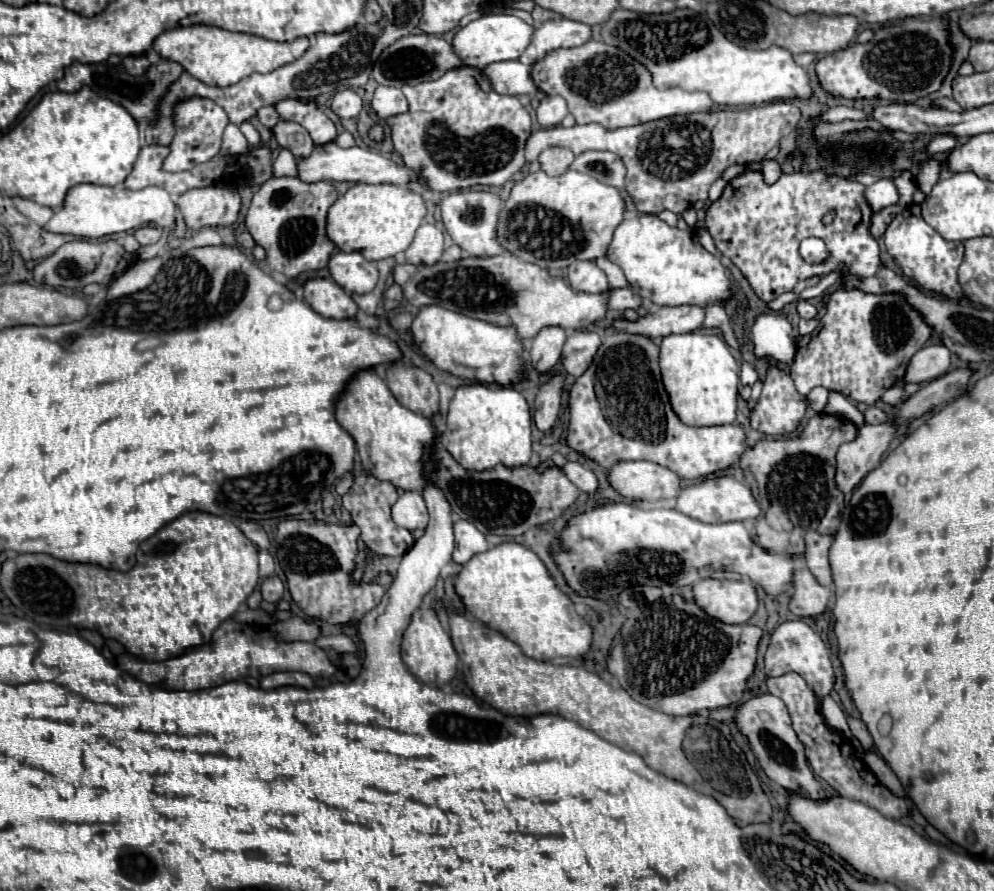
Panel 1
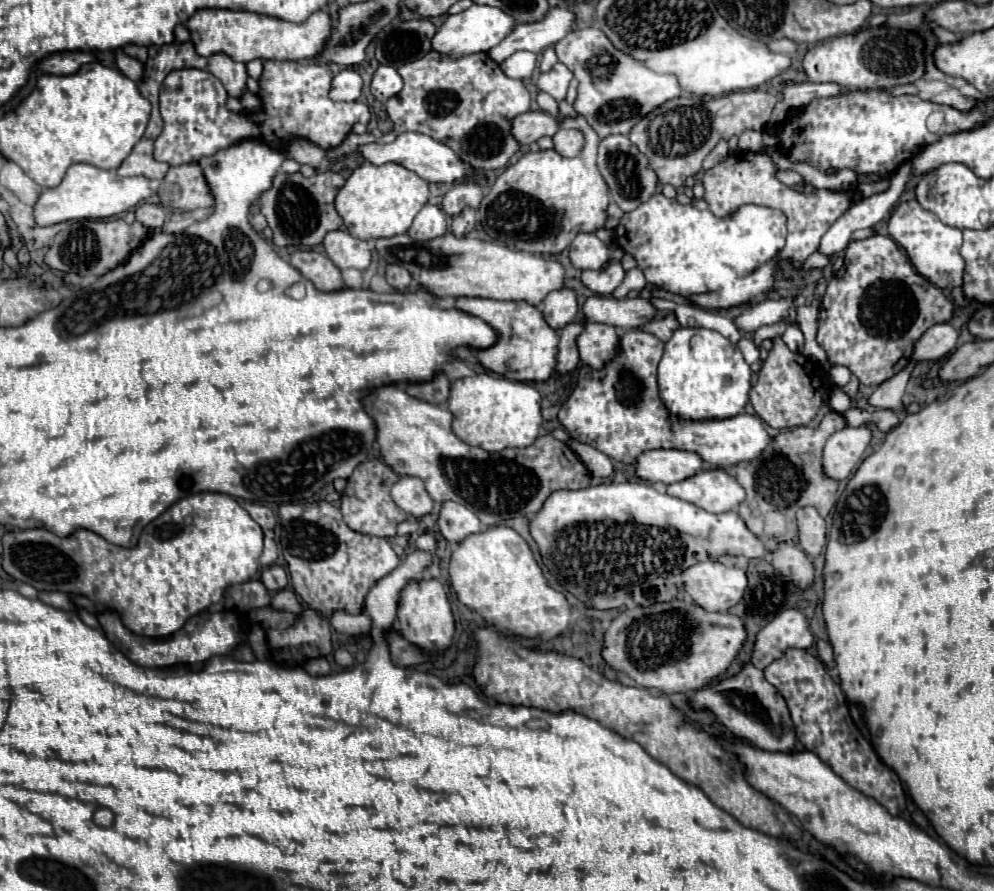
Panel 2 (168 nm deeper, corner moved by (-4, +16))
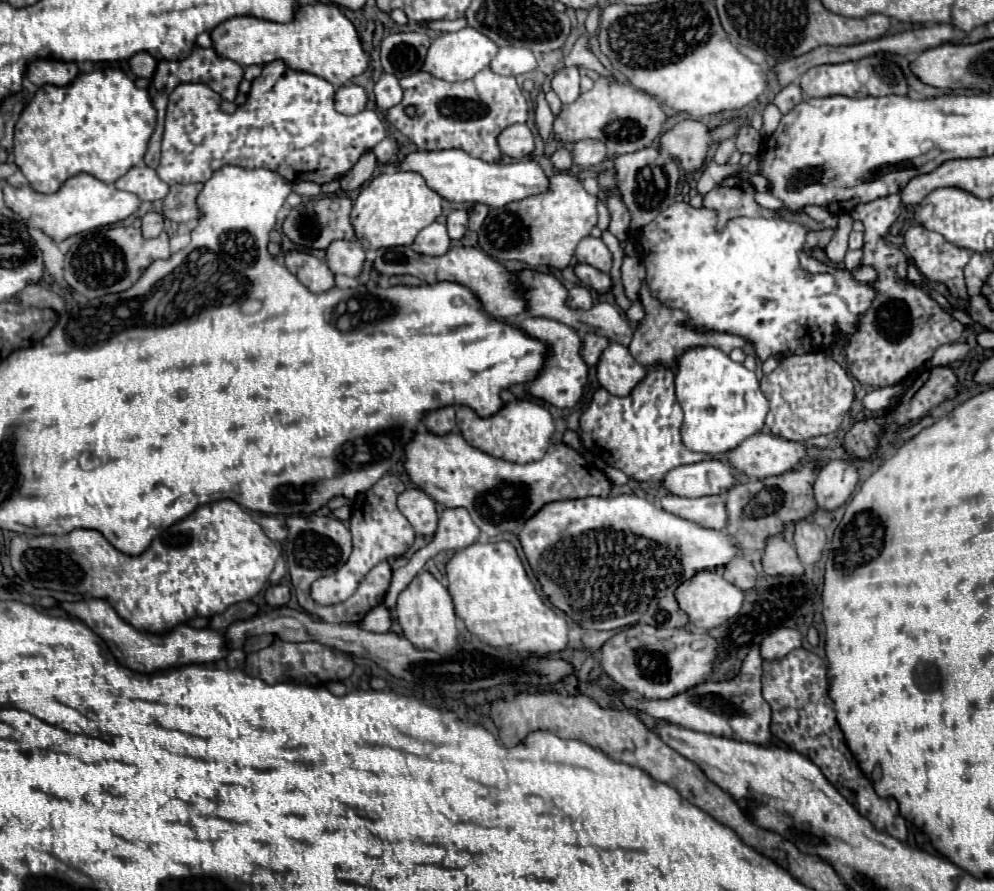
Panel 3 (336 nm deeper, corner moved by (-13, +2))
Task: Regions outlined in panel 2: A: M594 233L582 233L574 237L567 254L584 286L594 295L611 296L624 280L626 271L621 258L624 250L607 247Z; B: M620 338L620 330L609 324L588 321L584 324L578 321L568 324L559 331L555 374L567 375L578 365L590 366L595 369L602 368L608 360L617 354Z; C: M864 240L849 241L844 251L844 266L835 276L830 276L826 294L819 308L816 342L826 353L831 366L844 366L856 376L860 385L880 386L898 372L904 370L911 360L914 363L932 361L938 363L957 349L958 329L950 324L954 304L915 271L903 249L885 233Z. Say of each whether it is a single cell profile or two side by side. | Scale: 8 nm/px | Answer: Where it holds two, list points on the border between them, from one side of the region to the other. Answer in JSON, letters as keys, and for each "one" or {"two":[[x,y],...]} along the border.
{"A":{"two":[[611,250],[610,258],[603,266],[598,269],[585,269],[579,273]]},"B":{"two":[[583,324],[581,332],[576,337],[580,364]]},"C":{"two":[[949,322],[938,322],[931,326],[914,343],[910,357],[912,359]]}}

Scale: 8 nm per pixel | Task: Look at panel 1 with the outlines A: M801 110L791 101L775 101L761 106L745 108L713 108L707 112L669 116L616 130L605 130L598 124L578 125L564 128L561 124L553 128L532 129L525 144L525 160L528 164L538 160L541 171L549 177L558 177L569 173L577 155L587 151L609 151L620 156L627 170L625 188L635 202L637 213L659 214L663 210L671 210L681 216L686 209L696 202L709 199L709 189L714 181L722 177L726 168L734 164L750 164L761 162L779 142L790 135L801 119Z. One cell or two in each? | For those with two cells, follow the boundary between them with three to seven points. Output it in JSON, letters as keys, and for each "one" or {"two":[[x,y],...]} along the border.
{"A":{"two":[[576,155],[567,147],[548,146],[539,154],[537,159]]}}

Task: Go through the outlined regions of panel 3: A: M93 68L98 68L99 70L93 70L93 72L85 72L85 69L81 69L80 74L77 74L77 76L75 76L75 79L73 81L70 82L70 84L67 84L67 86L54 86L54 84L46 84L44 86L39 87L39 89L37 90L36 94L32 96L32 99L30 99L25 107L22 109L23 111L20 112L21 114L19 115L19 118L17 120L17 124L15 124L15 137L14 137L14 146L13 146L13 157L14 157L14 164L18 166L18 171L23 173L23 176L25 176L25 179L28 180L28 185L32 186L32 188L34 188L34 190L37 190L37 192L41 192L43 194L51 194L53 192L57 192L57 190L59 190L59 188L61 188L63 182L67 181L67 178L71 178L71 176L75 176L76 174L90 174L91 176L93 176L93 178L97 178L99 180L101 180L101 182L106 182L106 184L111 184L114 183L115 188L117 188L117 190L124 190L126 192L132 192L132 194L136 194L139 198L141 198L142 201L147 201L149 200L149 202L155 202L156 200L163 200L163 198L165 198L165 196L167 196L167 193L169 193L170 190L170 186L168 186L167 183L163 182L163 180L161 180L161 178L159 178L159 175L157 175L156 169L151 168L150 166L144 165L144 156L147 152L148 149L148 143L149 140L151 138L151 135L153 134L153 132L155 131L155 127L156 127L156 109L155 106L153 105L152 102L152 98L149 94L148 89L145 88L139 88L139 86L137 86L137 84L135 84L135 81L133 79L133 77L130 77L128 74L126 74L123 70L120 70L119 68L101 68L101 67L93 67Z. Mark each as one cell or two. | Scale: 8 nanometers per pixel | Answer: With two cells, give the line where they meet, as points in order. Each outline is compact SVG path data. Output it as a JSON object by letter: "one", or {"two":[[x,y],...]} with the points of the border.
{"A":{"two":[[142,164],[131,167],[114,183]]}}

